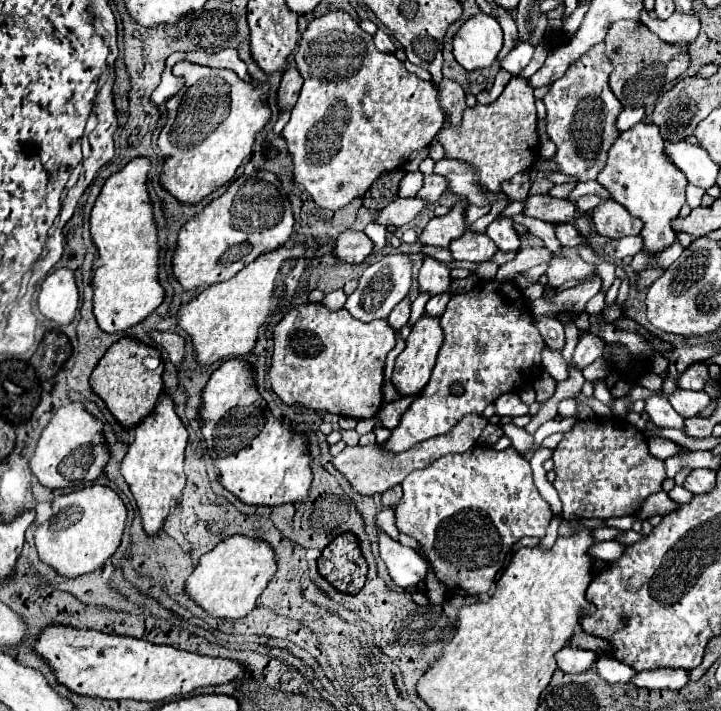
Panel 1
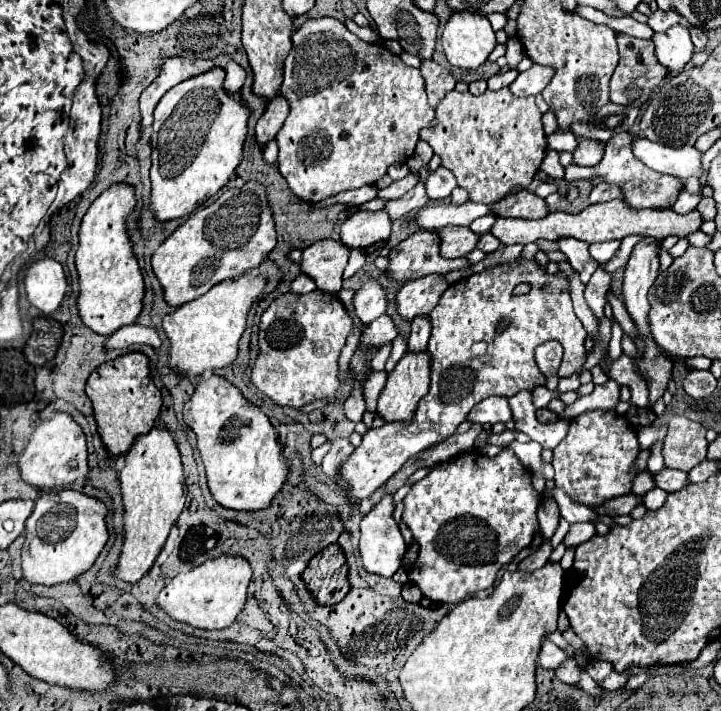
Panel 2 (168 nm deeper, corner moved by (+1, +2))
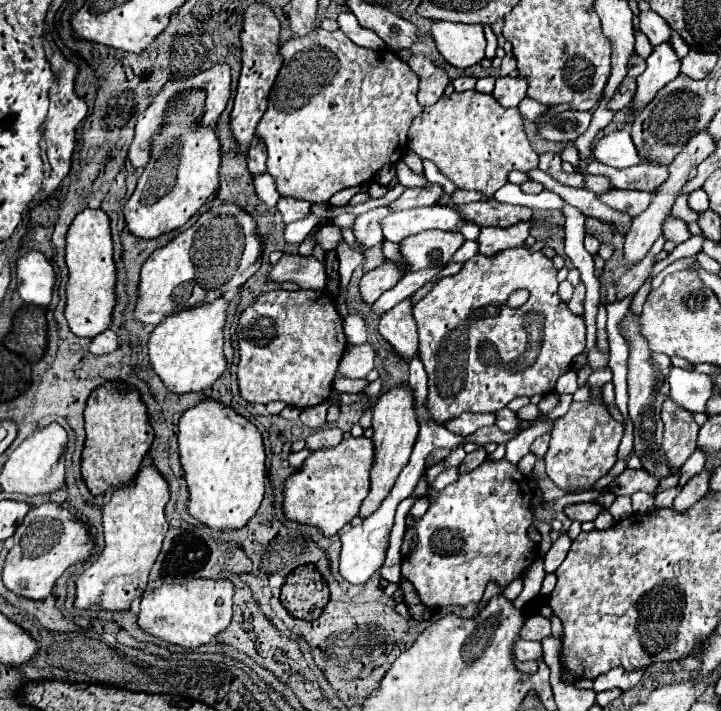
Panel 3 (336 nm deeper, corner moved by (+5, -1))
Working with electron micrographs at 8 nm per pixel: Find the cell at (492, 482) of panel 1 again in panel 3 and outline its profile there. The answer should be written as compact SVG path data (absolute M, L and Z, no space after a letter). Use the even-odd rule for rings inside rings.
M506 459L492 463L484 461L474 471L460 475L444 491L430 493L428 499L432 505L426 515L416 521L418 545L406 555L402 563L402 575L414 585L420 601L426 607L478 605L490 581L506 587L510 581L520 579L538 555L536 545L528 537L528 527L532 525L532 495L534 493L528 479Z

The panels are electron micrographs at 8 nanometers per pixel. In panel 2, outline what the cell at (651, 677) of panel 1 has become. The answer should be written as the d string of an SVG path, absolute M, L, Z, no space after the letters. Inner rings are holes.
M612 672L608 678L604 678L600 684L602 684L602 688L608 688L608 690L618 690L618 688L622 688L626 682L628 682L628 678L630 678L630 672L622 672L622 674L618 674L618 672Z

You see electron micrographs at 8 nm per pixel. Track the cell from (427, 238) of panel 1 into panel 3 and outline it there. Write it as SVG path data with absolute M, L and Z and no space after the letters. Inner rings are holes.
M382 263L380 267L368 271L362 279L360 279L360 295L364 299L364 303L372 305L384 291L388 291L390 287L394 287L402 277L404 277L406 265L398 267L394 263Z

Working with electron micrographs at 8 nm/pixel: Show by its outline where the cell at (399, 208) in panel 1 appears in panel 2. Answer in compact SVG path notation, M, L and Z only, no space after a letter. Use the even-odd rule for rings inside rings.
M360 210L354 212L342 226L340 226L340 240L348 248L368 248L376 242L382 242L390 236L392 220L384 210Z

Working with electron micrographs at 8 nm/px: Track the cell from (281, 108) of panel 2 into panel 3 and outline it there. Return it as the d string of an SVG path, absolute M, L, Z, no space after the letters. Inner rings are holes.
M254 141L248 149L248 171L254 177L266 173L266 147L262 141Z

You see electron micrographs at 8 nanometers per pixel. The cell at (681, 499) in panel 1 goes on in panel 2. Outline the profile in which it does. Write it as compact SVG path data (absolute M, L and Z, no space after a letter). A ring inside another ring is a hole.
M654 488L654 490L650 490L650 492L644 494L644 506L648 510L658 510L666 502L666 498L668 498L668 492L666 490Z

